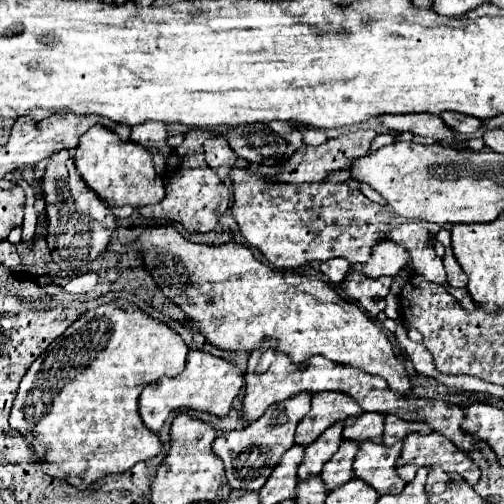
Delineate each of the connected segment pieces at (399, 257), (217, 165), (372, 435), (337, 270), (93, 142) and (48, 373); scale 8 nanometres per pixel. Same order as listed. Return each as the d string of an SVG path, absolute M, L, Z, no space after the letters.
M390 239L376 241L372 247L372 255L368 263L354 263L352 269L370 277L382 277L382 275L396 275L404 265L408 263L408 255L404 247L396 245Z
M224 135L206 139L206 141L204 141L204 153L206 153L206 163L208 163L208 167L212 167L222 181L228 179L228 167L248 167L248 165L250 165L250 163L246 163L244 159L240 159L240 157L228 147L228 141L224 139Z
M362 413L358 417L348 417L344 421L344 439L372 439L374 443L382 443L384 439L384 417L380 413Z
M336 257L336 259L328 259L320 263L320 271L328 277L330 283L338 285L342 283L342 279L346 277L346 273L350 271L350 263L344 257Z
M94 125L80 137L74 161L84 183L98 197L114 203L114 207L142 207L160 203L160 199L164 199L164 179L154 169L152 151L134 141L122 141L104 125Z
M100 305L94 311L82 313L30 365L14 399L10 425L26 437L34 447L36 457L48 463L48 475L66 479L78 489L86 489L92 481L108 473L122 473L138 461L156 457L162 451L160 435L150 431L140 417L138 397L148 383L160 377L180 375L186 367L186 355L188 345L184 339L142 309L128 311L122 307Z

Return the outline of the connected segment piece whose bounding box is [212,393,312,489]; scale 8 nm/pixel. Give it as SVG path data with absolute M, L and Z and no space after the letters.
M298 393L282 403L272 405L260 419L250 423L248 427L238 427L220 435L214 441L214 451L224 459L226 477L232 489L260 489L270 473L274 471L280 457L294 445L294 431L300 419L310 411L310 393Z

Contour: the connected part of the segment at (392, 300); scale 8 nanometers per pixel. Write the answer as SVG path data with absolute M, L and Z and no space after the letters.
M388 293L384 313L386 313L386 317L392 317L392 319L400 317L400 303L398 303L398 295L396 293Z

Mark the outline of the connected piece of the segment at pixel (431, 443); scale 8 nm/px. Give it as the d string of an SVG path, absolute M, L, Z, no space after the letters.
M436 431L430 435L420 435L420 433L408 435L404 439L402 453L396 461L396 471L408 483L414 479L416 471L424 465L458 473L470 485L476 485L482 473L466 451L454 445L446 435Z

